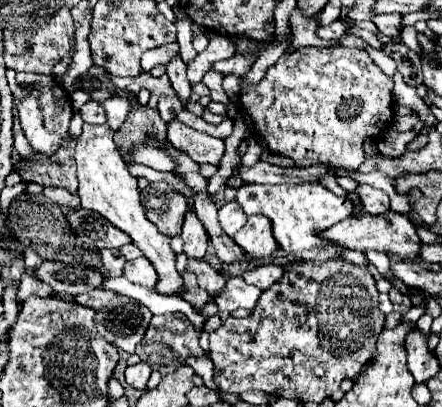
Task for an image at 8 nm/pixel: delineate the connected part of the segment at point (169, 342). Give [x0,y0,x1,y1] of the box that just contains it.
[135,313,203,375]

